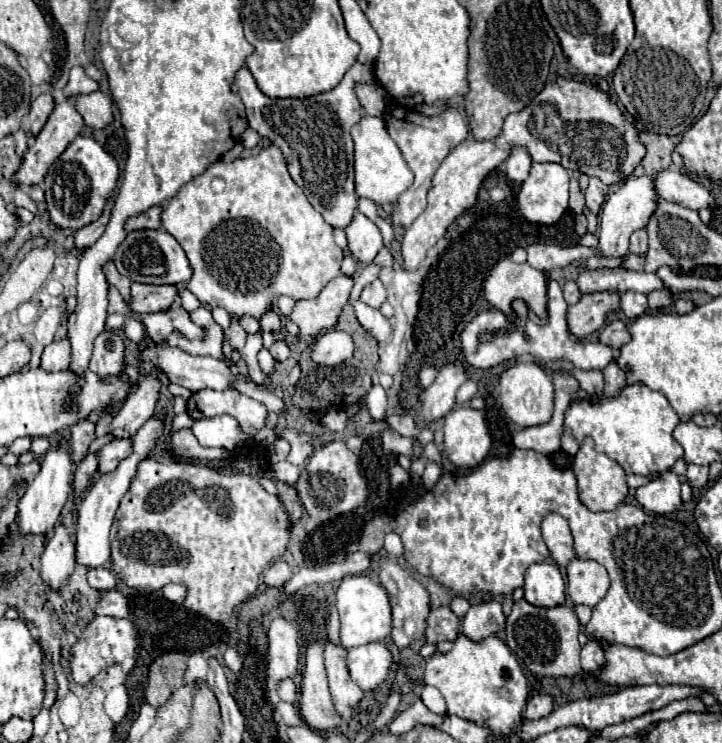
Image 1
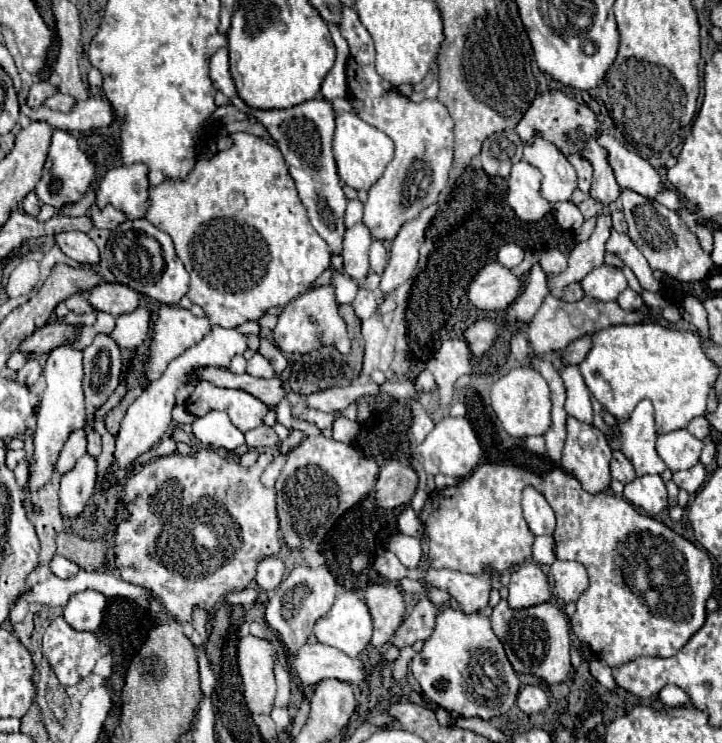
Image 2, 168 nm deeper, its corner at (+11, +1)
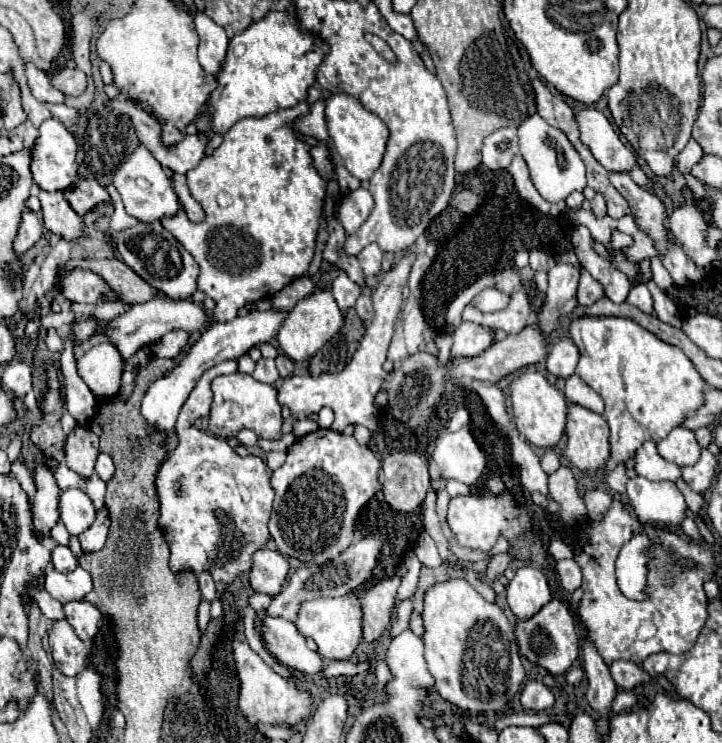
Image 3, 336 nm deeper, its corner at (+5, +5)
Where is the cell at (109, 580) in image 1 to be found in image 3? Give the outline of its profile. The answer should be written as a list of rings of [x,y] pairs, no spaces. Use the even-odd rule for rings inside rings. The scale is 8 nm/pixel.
[[[55,547],[55,551],[53,551],[53,555],[51,555],[51,563],[53,563],[53,567],[57,569],[57,571],[61,571],[61,573],[67,573],[67,571],[73,571],[75,567],[77,567],[77,559],[75,559],[75,555],[71,553],[71,549],[69,547]]]

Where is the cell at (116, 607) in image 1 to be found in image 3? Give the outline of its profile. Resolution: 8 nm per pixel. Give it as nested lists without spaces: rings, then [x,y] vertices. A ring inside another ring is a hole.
[[[71,601],[65,605],[65,615],[69,625],[75,629],[81,641],[89,641],[99,631],[101,613],[89,601]]]

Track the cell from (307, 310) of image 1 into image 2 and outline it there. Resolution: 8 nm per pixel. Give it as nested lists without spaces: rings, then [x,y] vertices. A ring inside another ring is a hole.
[[[321,285],[315,287],[301,297],[293,299],[289,305],[285,305],[283,313],[279,315],[277,327],[273,329],[275,345],[283,353],[309,353],[321,345],[321,337],[325,335],[325,345],[337,345],[341,353],[349,353],[351,343],[347,339],[345,321],[337,313],[337,301],[335,301],[335,289],[333,285]]]

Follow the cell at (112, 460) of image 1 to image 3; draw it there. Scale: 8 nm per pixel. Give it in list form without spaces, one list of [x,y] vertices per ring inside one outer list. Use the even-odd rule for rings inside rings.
[[[65,489],[61,493],[59,509],[61,509],[61,521],[67,527],[69,535],[79,537],[95,521],[95,507],[91,499],[79,489]]]

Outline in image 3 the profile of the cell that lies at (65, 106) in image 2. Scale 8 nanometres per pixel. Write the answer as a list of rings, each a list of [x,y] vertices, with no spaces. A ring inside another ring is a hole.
[[[25,61],[25,77],[27,77],[27,85],[31,95],[37,101],[45,101],[45,103],[63,103],[65,95],[59,93],[51,83],[49,77],[45,75],[45,71],[39,71],[37,67],[33,67],[33,61]]]

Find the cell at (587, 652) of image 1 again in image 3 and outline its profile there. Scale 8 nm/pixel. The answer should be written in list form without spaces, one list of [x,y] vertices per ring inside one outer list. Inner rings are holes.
[[[623,659],[613,661],[611,675],[621,689],[635,689],[637,685],[645,685],[649,681],[649,675],[643,671],[639,663],[623,661]]]

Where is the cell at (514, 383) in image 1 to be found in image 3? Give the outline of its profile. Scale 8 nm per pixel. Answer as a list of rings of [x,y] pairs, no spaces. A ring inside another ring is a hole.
[[[525,371],[511,383],[511,411],[519,433],[535,447],[553,449],[565,433],[565,395],[555,389],[539,371]]]

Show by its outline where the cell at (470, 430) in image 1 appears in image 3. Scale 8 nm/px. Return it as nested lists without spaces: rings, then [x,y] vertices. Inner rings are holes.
[[[469,425],[457,433],[443,429],[431,457],[445,479],[461,481],[467,487],[479,487],[487,475],[487,459],[475,443]]]

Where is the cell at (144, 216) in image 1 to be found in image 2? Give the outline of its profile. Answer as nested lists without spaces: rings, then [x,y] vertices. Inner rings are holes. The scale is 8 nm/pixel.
[[[93,205],[89,217],[93,219],[93,225],[95,225],[95,227],[107,229],[107,231],[113,231],[113,229],[117,229],[123,221],[127,221],[125,213],[119,211],[119,209],[115,209],[113,205],[107,205],[105,209],[97,209],[97,207]]]

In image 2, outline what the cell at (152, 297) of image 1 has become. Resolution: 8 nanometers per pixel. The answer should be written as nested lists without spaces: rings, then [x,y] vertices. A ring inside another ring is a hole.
[[[101,283],[93,287],[89,303],[97,307],[97,311],[105,311],[113,317],[119,317],[123,313],[135,311],[141,303],[141,295],[135,289],[121,283]]]

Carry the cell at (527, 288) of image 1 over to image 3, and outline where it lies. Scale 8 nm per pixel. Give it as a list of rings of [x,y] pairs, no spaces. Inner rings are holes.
[[[487,287],[471,299],[471,305],[477,307],[481,313],[495,313],[499,309],[505,309],[507,301],[509,301],[509,295],[499,293],[499,289],[495,287]]]

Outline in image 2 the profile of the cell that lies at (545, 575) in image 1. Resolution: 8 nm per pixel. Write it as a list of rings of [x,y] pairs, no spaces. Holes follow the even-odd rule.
[[[531,561],[521,567],[517,567],[511,575],[509,583],[509,607],[513,609],[525,609],[539,603],[545,603],[551,599],[549,581],[539,563]]]

